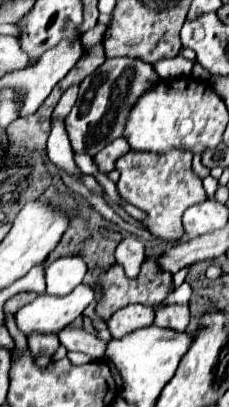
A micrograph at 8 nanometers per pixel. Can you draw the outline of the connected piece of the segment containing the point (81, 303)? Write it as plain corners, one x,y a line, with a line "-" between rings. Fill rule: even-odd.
80,283
72,293
64,297
40,295
16,313
16,325
24,335
32,331
58,333
66,325
74,323
92,301
94,287
86,283

